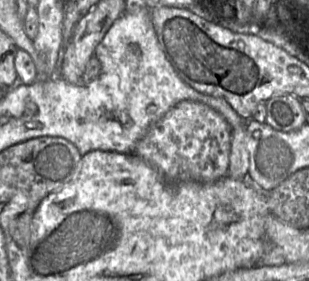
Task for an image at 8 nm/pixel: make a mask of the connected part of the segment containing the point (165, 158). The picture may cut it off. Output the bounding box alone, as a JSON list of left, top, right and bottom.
[135,101,232,183]

